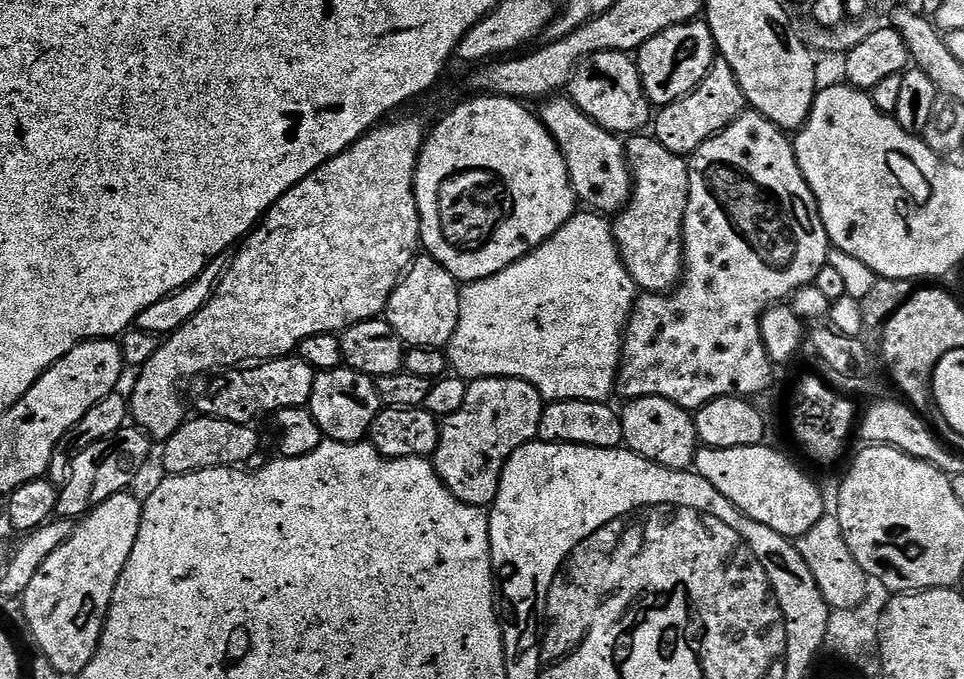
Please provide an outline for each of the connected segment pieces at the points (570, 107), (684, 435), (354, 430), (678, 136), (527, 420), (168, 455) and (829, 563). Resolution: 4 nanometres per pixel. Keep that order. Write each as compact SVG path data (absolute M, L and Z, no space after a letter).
M564 94L545 99L539 105L538 115L566 162L577 201L600 214L618 214L623 210L632 197L632 172L624 155L625 141L582 114L576 103Z
M647 396L646 398L638 398L637 400L625 403L625 408L622 408L622 430L624 431L624 444L633 452L637 452L642 458L646 458L650 462L658 462L662 466L667 468L683 468L685 470L693 467L696 459L696 449L698 447L698 441L696 439L696 421L693 413L686 408L679 408L674 402L670 402L666 398L661 396Z
M347 366L317 372L310 411L325 437L343 444L359 444L367 437L374 418L381 410L375 379Z
M718 58L712 69L702 78L702 82L689 96L683 96L672 104L665 104L655 113L654 135L666 150L688 158L696 152L711 136L717 136L730 122L734 122L746 110L746 101L742 94L742 86L738 86L738 78L734 78L734 70L730 70L730 62Z
M491 376L485 380L471 381L466 402L462 402L462 410L443 417L438 450L434 457L436 472L450 490L450 494L475 508L487 509L495 502L502 470L514 450L533 443L539 437L545 403L537 388L530 386L530 382L525 380L515 380L509 376Z
M203 414L185 419L180 428L170 439L163 441L164 468L167 475L179 478L187 472L197 472L203 468L231 468L244 466L248 459L256 452L260 444L260 436L252 428L247 428L236 418L221 418L220 416L206 416Z
M825 514L821 520L814 522L806 534L795 541L798 554L802 554L802 562L810 566L810 574L814 574L814 582L818 582L818 590L822 590L822 598L829 609L850 610L858 606L866 598L870 577L858 566L858 558L850 554L850 546L846 546L846 537L842 534L842 526L834 514Z

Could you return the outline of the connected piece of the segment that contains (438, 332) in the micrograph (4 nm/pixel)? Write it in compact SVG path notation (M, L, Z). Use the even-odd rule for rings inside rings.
M427 254L417 255L390 294L386 309L387 322L405 345L447 349L460 321L460 290L461 285L439 262Z

